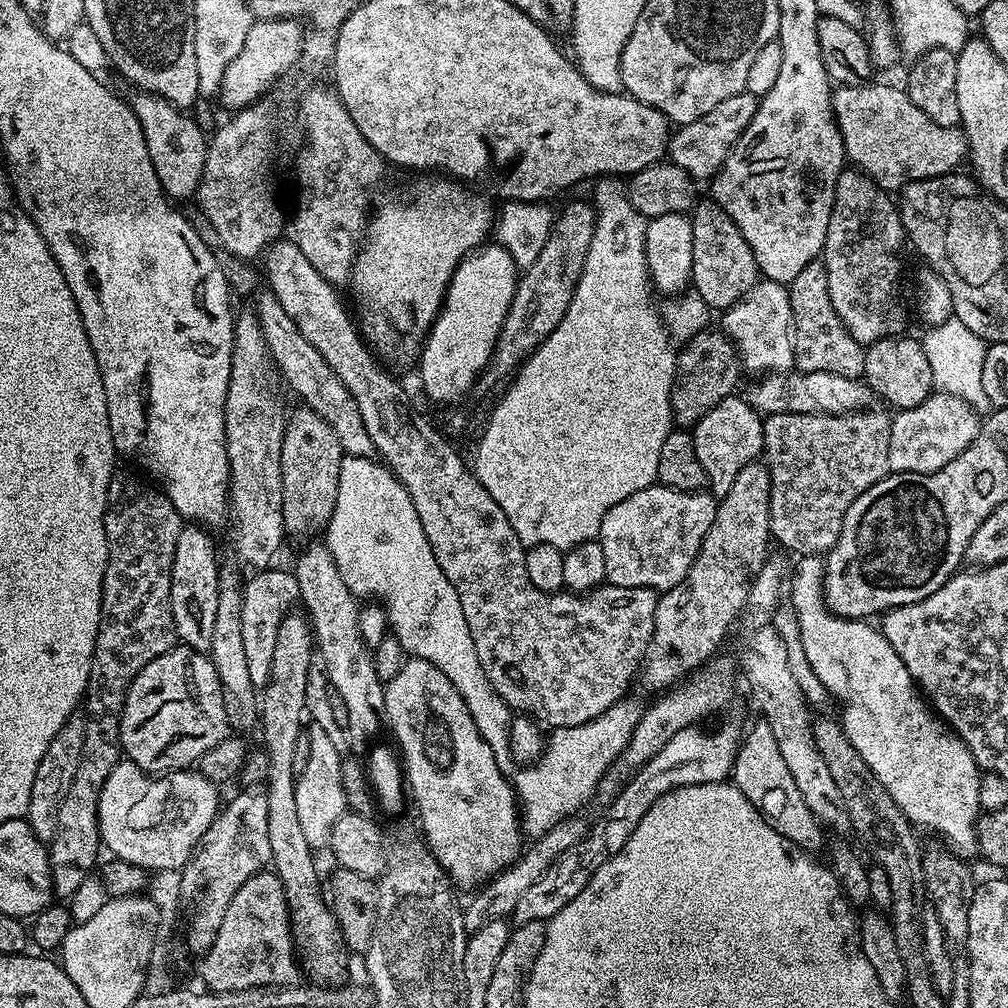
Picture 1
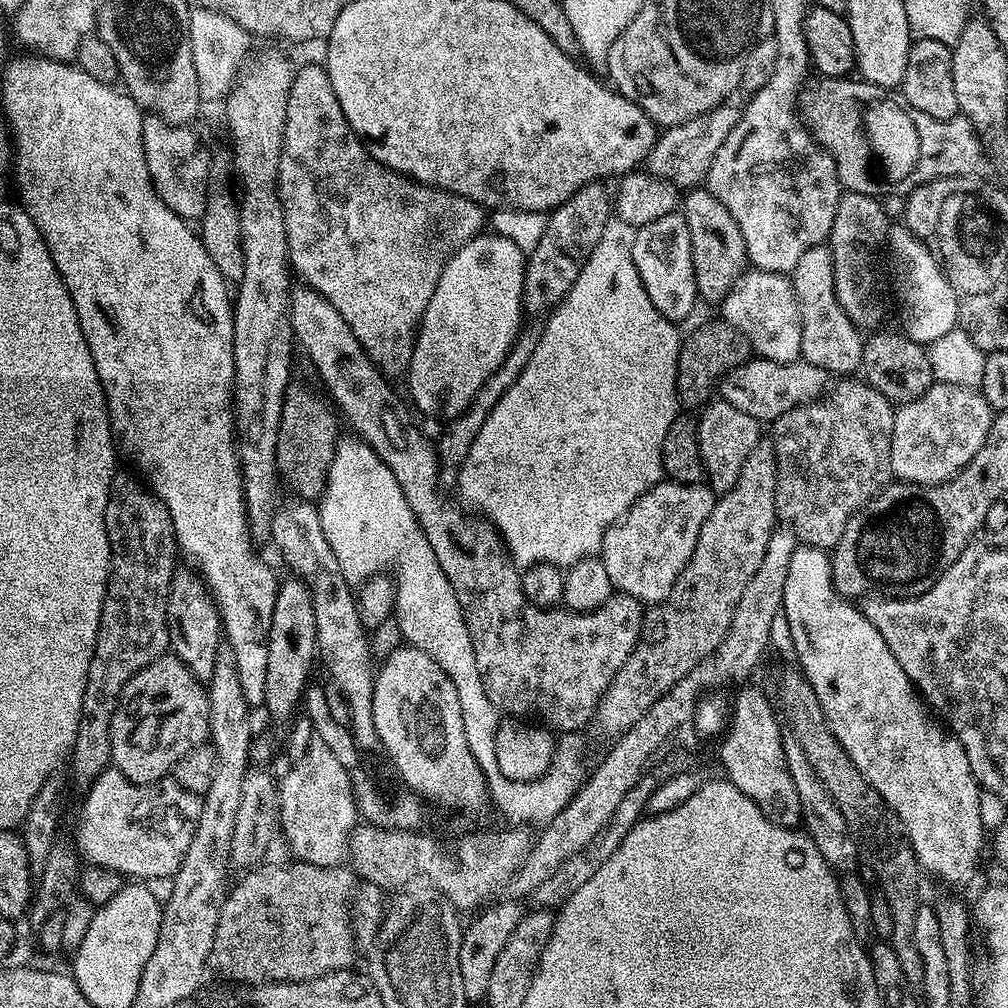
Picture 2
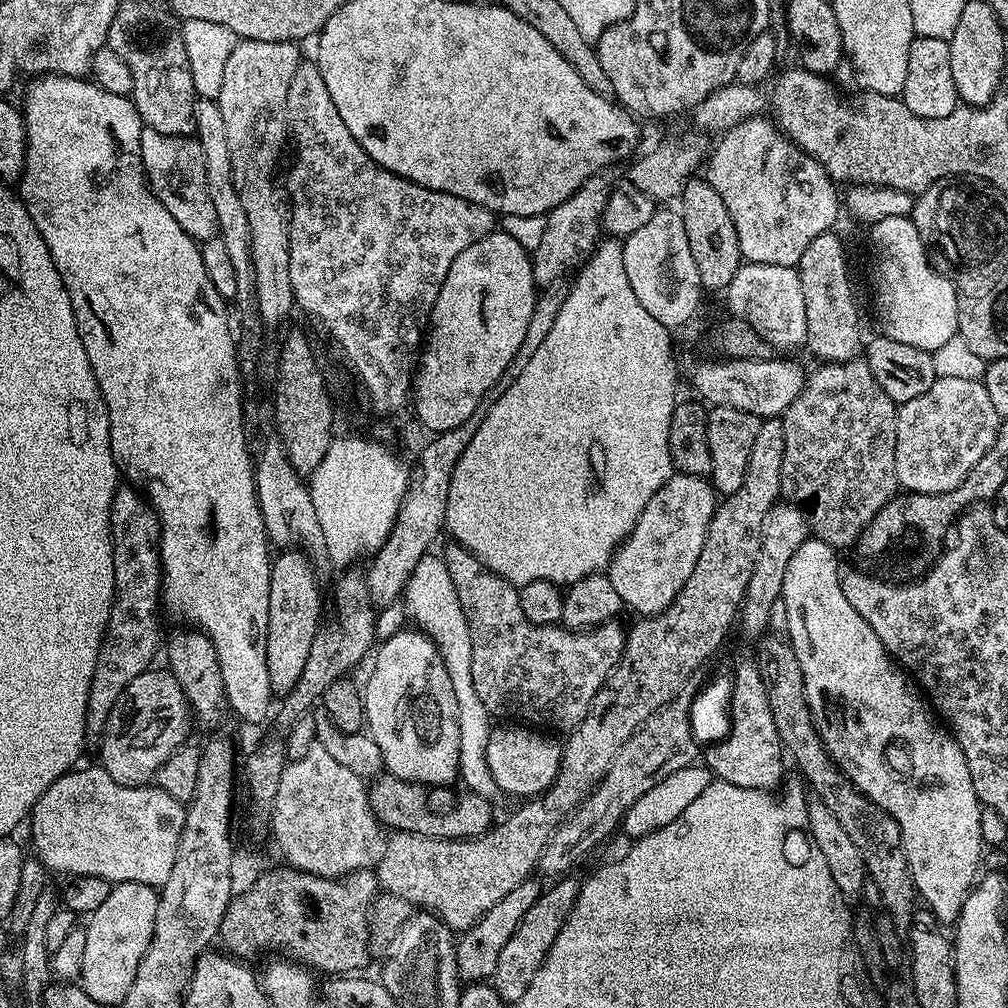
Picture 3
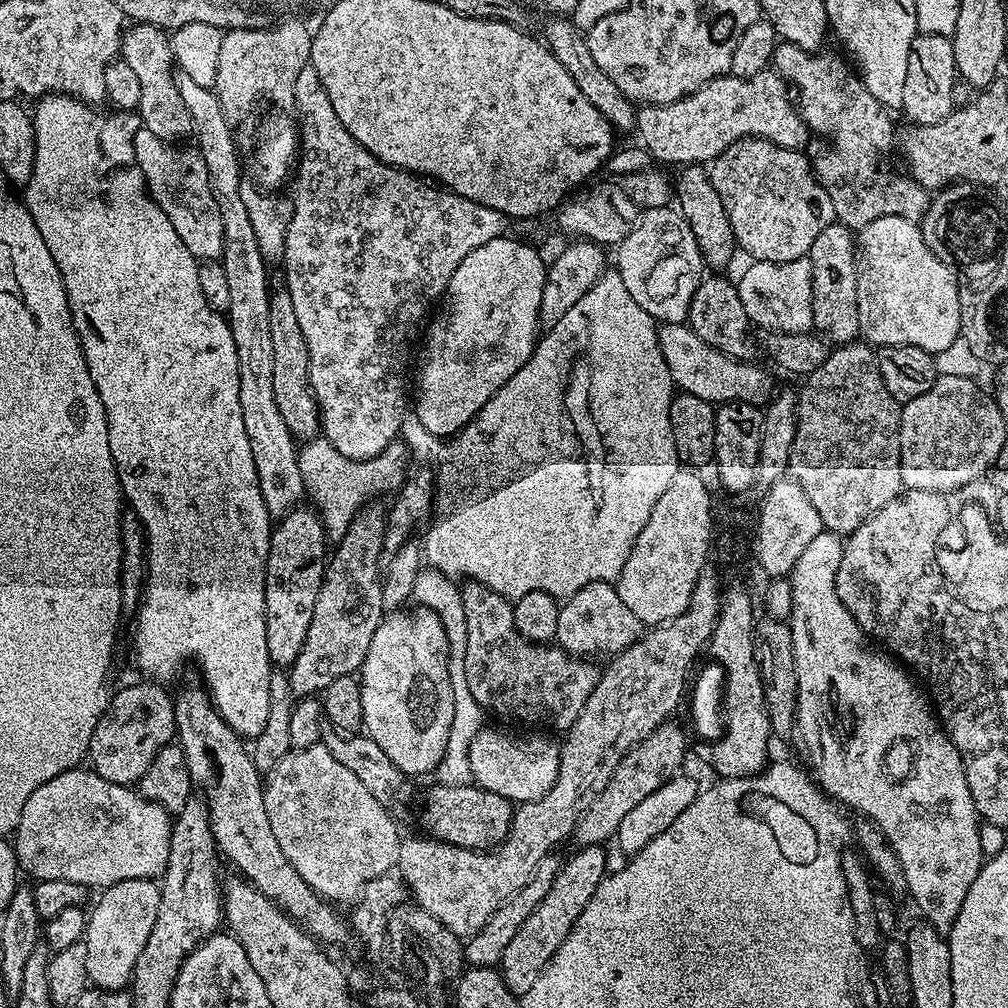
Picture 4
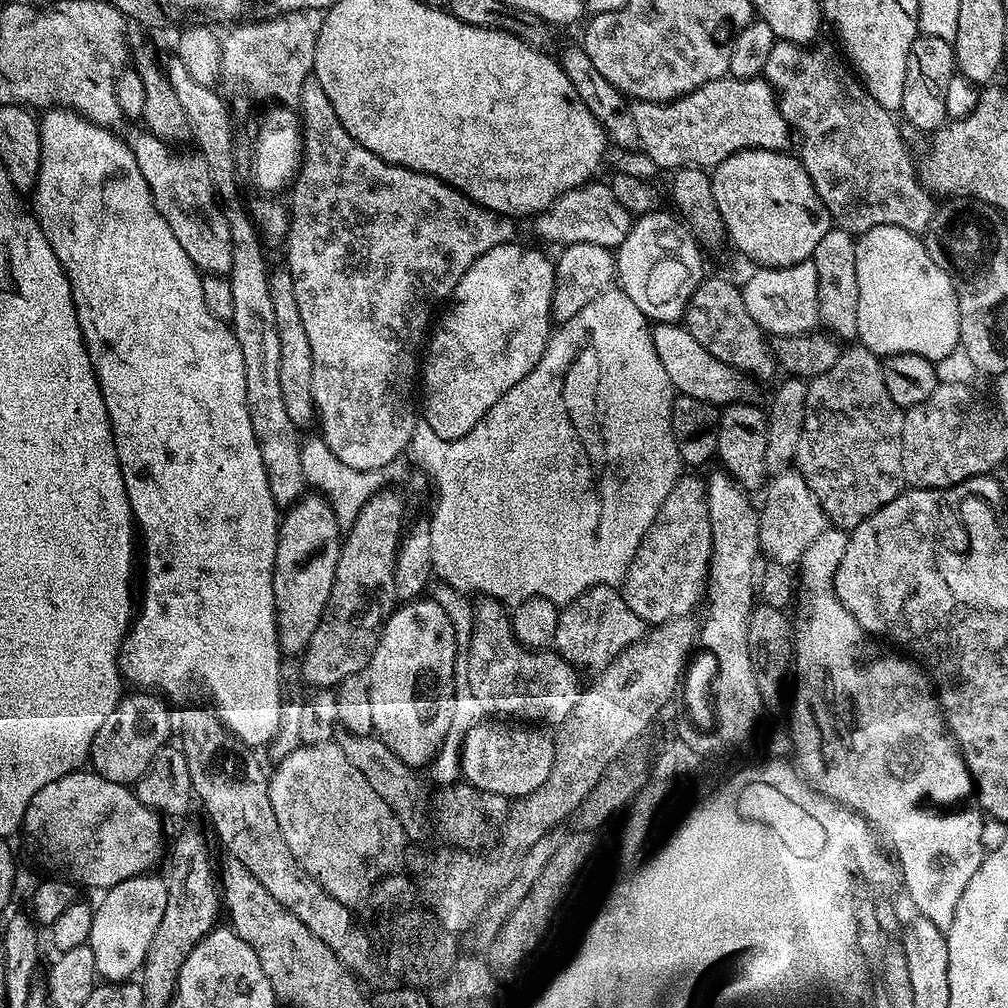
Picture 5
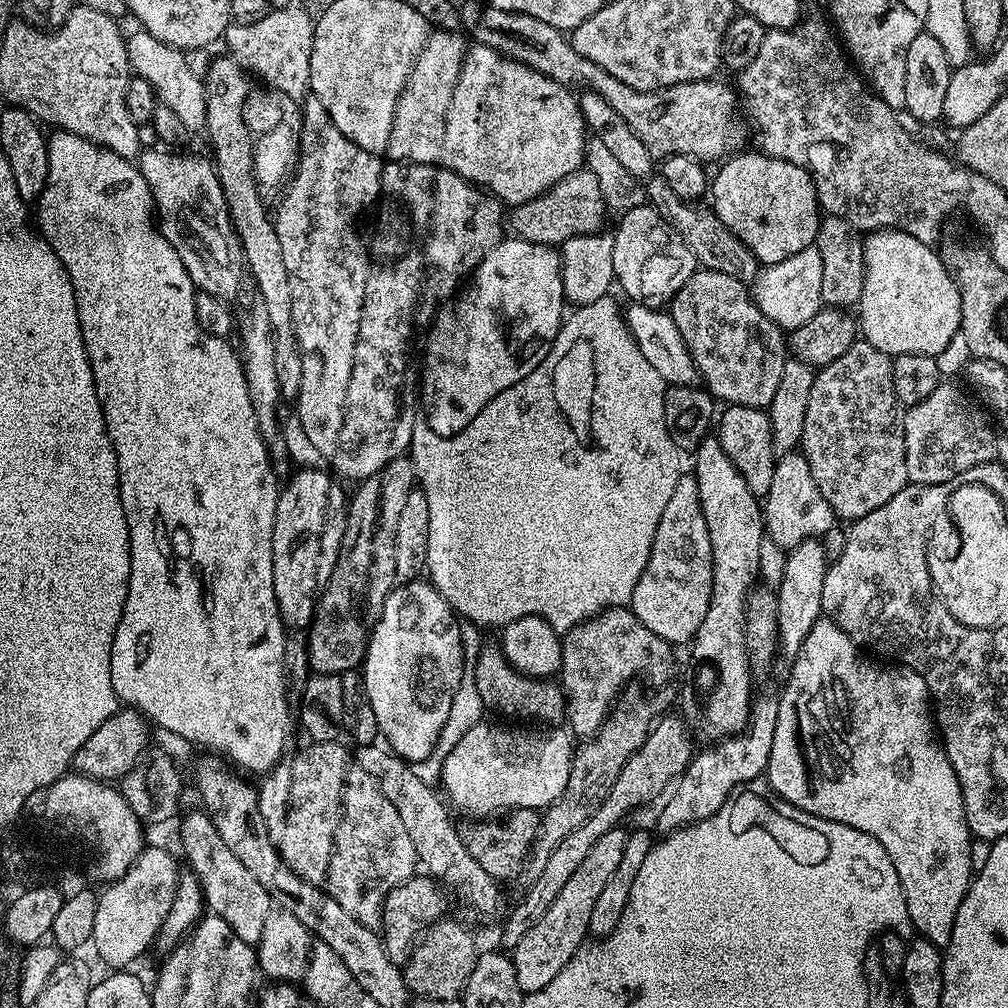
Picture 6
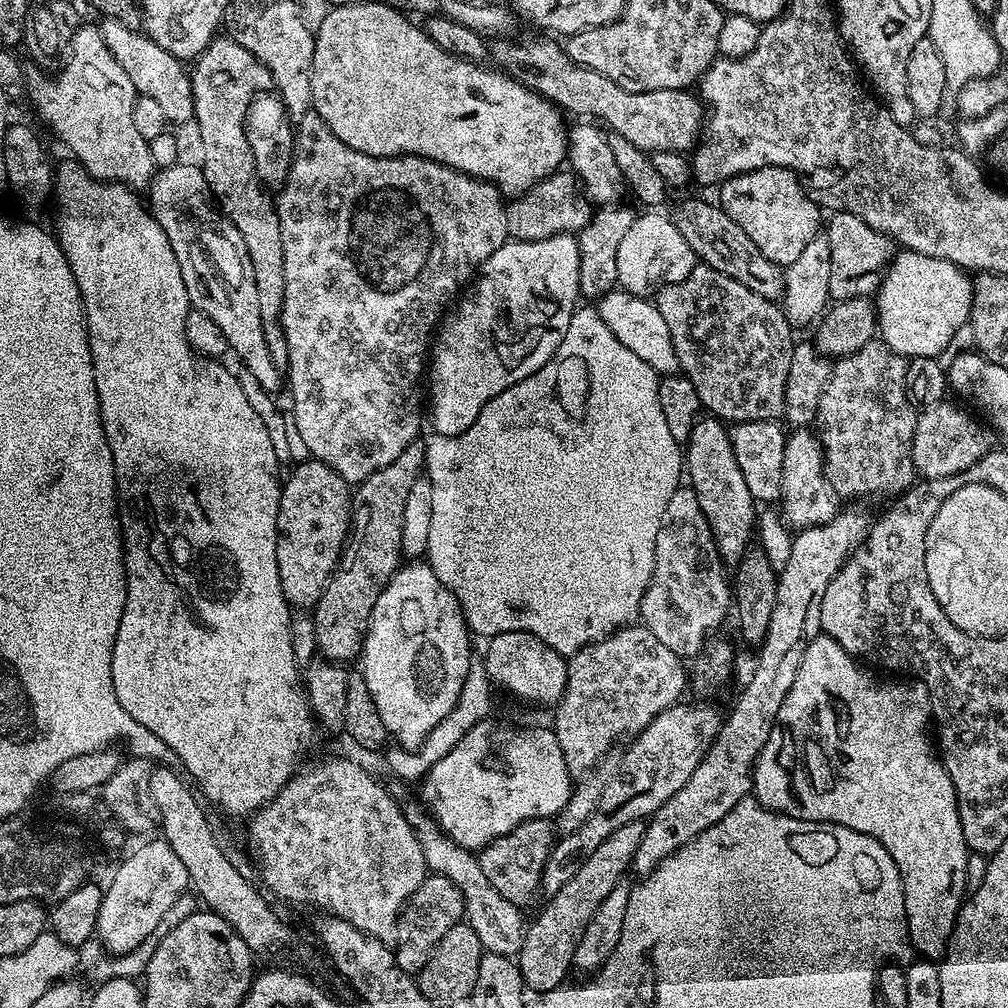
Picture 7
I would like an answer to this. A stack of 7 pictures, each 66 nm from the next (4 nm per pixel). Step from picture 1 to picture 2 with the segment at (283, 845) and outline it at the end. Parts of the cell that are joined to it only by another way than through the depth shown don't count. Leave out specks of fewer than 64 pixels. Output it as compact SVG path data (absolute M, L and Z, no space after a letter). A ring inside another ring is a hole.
M295 578L285 579L281 583L280 589L278 590L278 598L274 602L274 614L267 617L266 623L270 626L270 634L268 635L268 649L266 650L266 690L264 691L264 702L262 705L263 711L266 710L276 720L288 720L293 719L292 711L295 708L299 709L302 704L302 699L306 689L309 687L310 681L308 681L308 675L312 672L312 663L317 663L318 660L318 649L316 647L316 627L314 626L314 602L310 602L310 590L307 586Z

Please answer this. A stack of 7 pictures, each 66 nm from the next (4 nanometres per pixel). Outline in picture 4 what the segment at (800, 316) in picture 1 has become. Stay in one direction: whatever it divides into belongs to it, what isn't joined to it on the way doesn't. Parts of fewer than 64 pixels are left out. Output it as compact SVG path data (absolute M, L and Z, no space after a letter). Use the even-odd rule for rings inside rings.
M834 222L814 238L807 260L812 271L812 319L815 331L833 345L853 343L860 336L858 290L856 289L856 242L853 229Z

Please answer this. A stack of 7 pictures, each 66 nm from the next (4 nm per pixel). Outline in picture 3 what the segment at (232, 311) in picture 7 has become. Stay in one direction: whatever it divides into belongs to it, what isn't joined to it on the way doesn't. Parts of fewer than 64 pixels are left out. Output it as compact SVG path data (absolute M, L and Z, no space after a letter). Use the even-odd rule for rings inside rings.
M141 127L140 153L144 163L144 175L152 187L152 193L170 210L174 222L197 241L211 240L218 227L214 214L214 202L210 202L210 190L206 186L206 158L202 154L199 139L192 136L158 134L158 130Z

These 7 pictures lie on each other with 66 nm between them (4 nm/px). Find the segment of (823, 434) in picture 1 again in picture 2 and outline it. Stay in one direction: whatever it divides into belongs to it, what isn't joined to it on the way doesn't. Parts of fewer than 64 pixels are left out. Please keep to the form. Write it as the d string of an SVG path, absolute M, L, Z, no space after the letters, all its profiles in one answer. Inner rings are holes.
M844 378L836 389L779 416L771 425L770 439L776 448L776 514L791 528L797 541L809 548L835 549L855 512L880 493L892 476L890 442L896 408L891 400L863 379Z

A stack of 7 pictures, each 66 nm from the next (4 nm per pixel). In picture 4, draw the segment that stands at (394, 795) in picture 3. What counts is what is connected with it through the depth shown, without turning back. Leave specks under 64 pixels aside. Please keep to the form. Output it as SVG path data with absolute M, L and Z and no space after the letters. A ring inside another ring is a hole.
M436 782L433 785L432 793L424 800L424 828L431 839L442 840L456 848L488 850L509 835L513 826L513 801L475 783L450 786Z

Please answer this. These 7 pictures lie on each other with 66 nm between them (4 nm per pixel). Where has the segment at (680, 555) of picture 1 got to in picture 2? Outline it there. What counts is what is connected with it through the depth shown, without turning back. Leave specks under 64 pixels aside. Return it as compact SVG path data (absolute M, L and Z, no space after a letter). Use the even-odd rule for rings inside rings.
M661 482L655 484L646 494L642 494L630 506L630 510L604 535L604 544L599 555L606 566L606 574L610 574L610 582L617 593L633 596L645 606L661 604L674 590L674 582L680 580L680 575L694 554L694 546L698 542L698 534L702 534L702 522L710 518L710 510L716 505L718 496L703 484L678 484Z

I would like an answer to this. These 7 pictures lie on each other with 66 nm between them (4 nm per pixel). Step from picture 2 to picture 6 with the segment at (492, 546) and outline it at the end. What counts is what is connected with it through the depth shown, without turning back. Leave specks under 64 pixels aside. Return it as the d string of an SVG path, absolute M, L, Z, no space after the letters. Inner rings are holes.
M485 643L480 649L478 658L474 665L476 681L478 682L478 694L482 694L482 702L485 709L501 712L504 716L521 716L524 720L541 720L541 725L556 726L565 719L566 716L566 697L563 687L555 679L537 678L534 676L523 676L517 668L512 668L508 664L508 659L500 651L495 643Z

